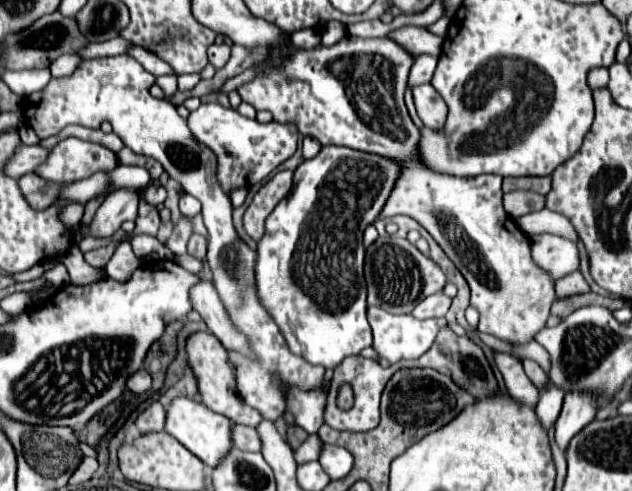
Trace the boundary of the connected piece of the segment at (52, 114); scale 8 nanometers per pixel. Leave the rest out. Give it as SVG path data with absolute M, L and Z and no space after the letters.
M130 55L88 59L82 61L70 77L50 79L50 83L40 91L40 97L26 97L24 117L40 139L58 135L66 125L96 129L106 119L128 149L160 161L170 179L174 179L184 193L202 203L202 217L210 233L206 259L214 273L214 287L230 311L230 319L234 319L234 325L250 339L254 353L258 355L258 361L250 361L230 351L230 359L234 359L234 365L238 367L238 393L250 407L258 409L264 419L276 421L284 413L284 395L272 383L272 373L276 371L286 383L316 387L322 381L324 371L322 367L310 367L304 359L290 355L276 323L266 315L266 311L262 311L258 297L254 295L254 251L248 249L234 231L232 203L216 177L218 159L210 147L202 145L192 135L188 121L178 115L172 103L150 95L149 89L154 81L156 77Z

